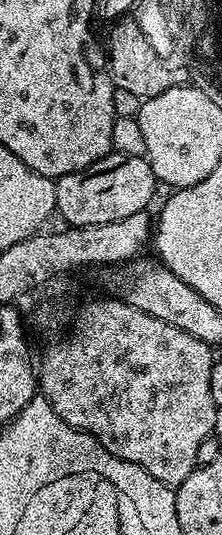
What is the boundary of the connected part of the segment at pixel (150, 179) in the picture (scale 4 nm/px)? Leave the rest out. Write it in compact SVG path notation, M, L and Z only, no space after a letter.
M110 152L104 158L100 158L95 164L83 168L79 172L71 172L67 176L56 179L57 184L57 209L58 215L62 214L64 220L71 226L82 226L83 224L111 224L111 220L124 220L140 210L149 210L149 201L153 193L159 189L157 177L153 175L153 169L148 158L139 156L127 156Z

